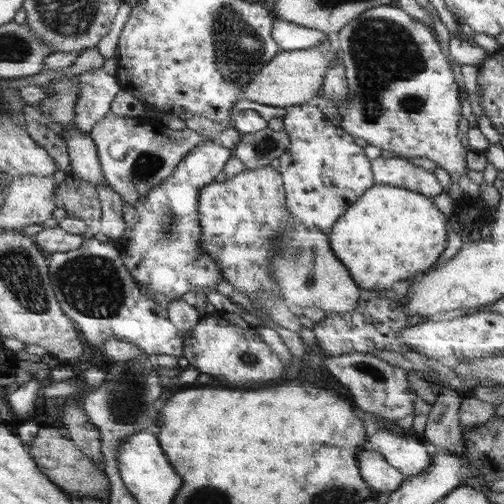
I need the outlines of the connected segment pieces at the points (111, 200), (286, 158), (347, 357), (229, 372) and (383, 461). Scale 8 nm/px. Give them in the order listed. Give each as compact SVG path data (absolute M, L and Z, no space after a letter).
M108 182L97 184L97 188L104 210L97 227L107 238L118 242L127 230L127 224L123 220L125 218L123 208L125 208L126 200L123 200L123 197L115 192Z
M307 103L285 109L286 115L283 120L291 144L287 152L278 158L280 161L278 169L284 176L288 212L300 218L307 228L318 228L325 234L329 234L347 209L353 206L367 190L376 185L372 160L365 156L363 146L355 142L355 136L327 120L327 116L317 108L316 104Z
M349 352L342 356L323 356L323 366L345 386L353 402L362 412L372 414L378 421L395 422L408 414L416 414L416 392L411 386L409 374L377 356Z
M221 311L203 318L191 332L191 338L184 338L184 354L189 366L199 373L210 375L217 385L233 388L263 388L285 376L285 364L281 358L261 340L256 328L245 322L241 316Z
M368 447L358 452L361 476L380 495L386 496L397 490L407 478L398 468L387 462L387 459L377 451Z

